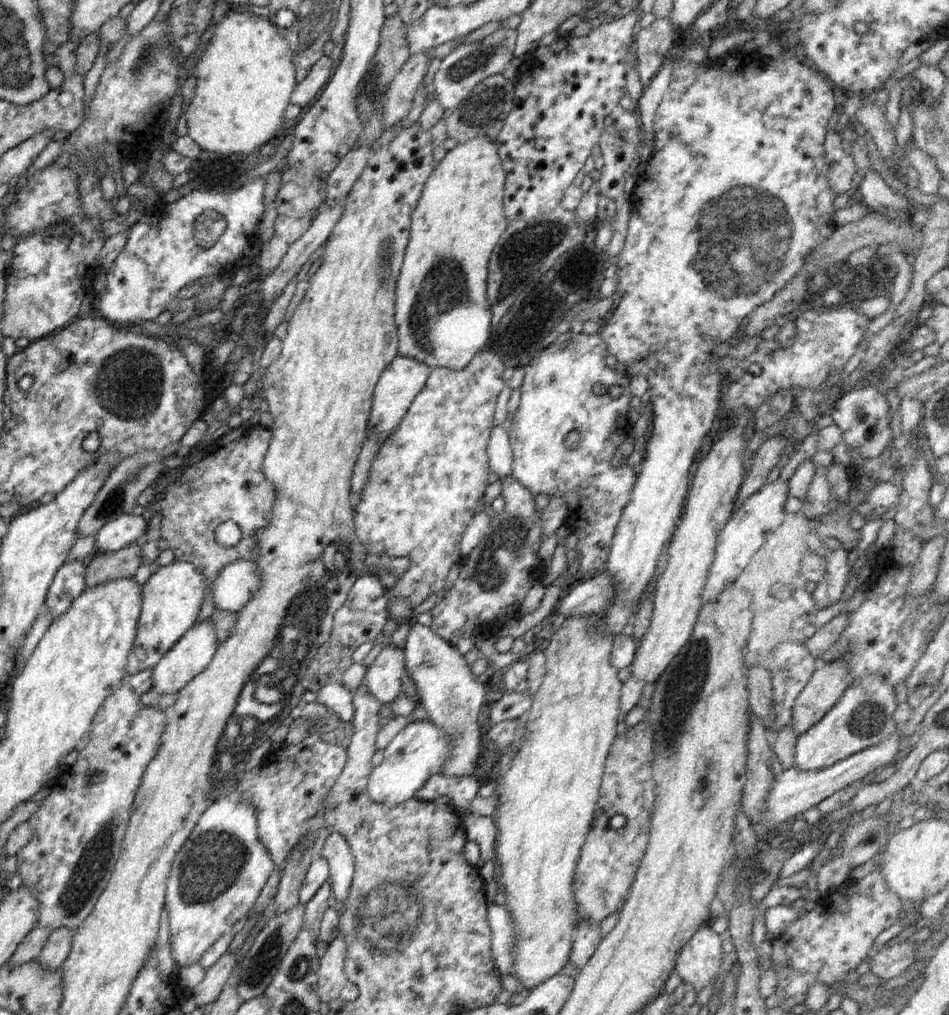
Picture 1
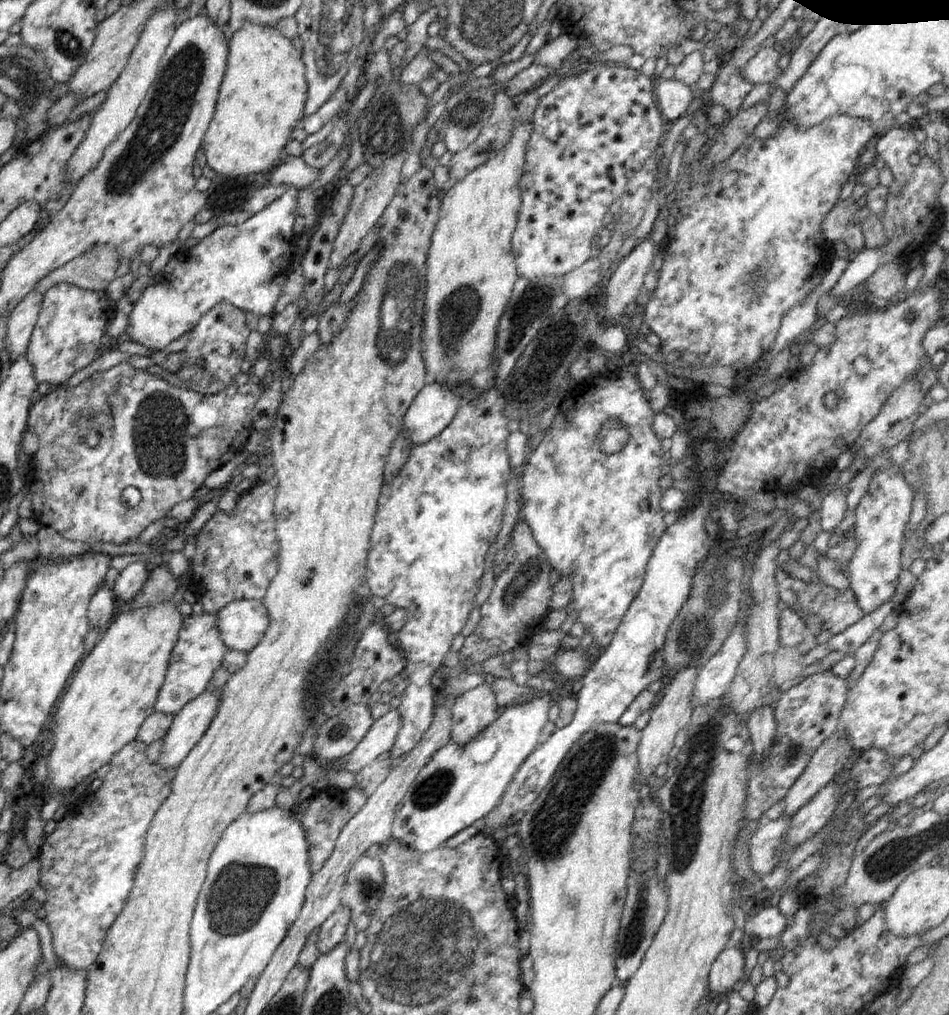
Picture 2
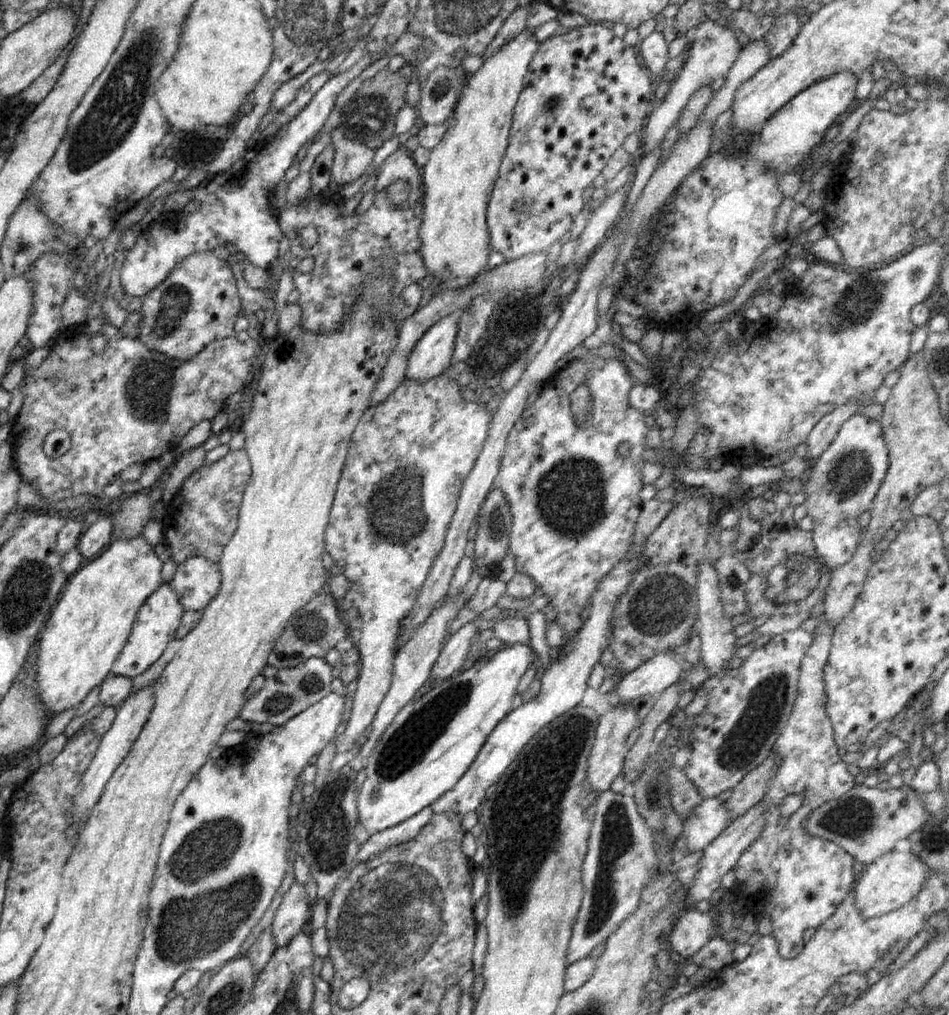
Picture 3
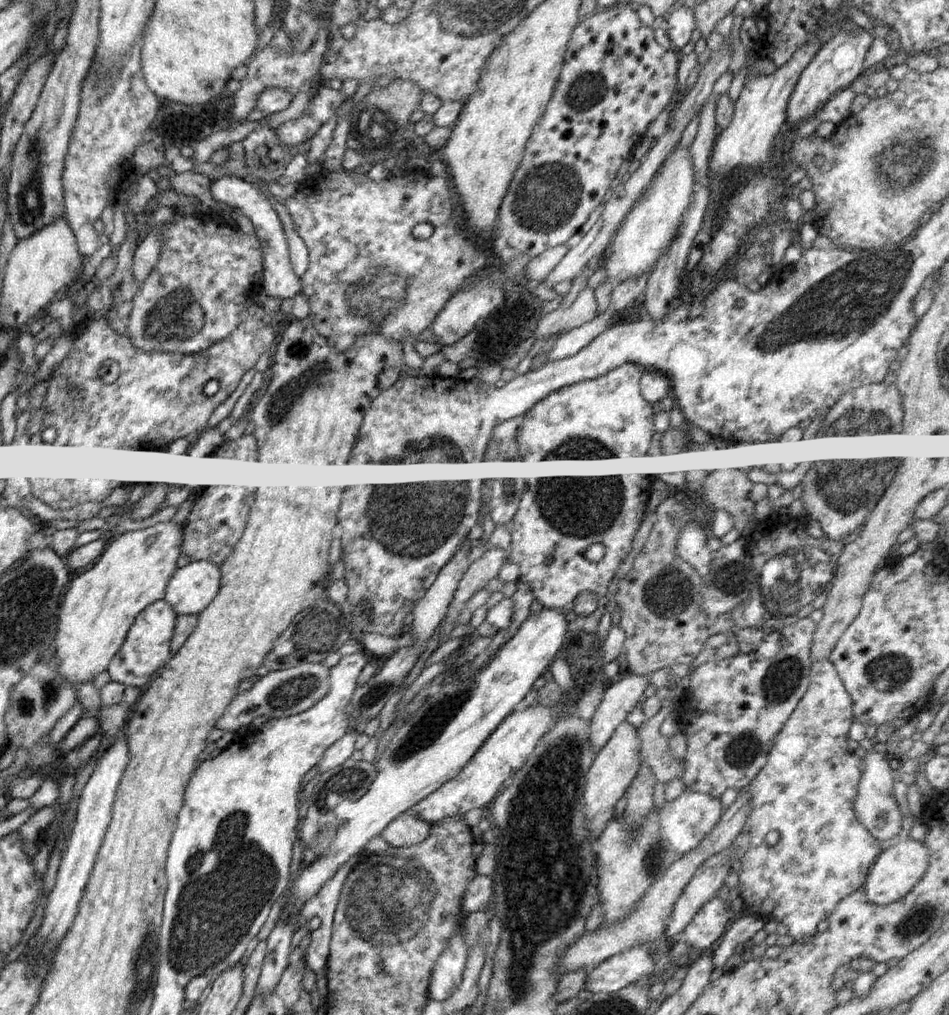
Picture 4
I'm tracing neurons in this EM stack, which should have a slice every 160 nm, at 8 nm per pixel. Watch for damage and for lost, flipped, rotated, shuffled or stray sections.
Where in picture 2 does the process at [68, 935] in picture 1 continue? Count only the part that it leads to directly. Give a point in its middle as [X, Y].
[65, 1002]

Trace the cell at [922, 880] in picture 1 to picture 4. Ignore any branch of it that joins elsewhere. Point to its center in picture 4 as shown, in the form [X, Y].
[901, 866]

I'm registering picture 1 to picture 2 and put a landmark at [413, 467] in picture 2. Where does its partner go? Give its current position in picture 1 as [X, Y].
[394, 421]

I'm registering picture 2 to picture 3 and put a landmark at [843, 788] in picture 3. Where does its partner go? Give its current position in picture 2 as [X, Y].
[870, 815]

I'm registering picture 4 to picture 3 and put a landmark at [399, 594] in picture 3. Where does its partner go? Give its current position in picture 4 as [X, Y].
[411, 595]

